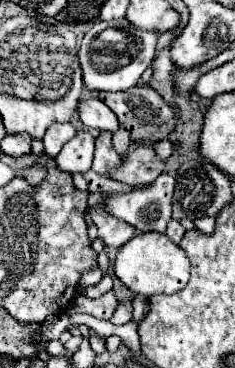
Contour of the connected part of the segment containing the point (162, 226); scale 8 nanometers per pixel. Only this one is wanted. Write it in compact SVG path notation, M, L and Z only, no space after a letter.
M162 173L156 181L152 181L148 187L142 189L132 189L128 193L90 193L88 195L88 207L94 209L98 205L104 203L106 213L114 215L116 219L130 223L138 233L146 233L146 231L166 231L166 223L172 217L172 195L174 195L174 177Z

